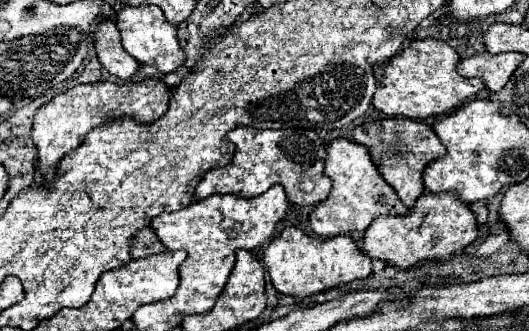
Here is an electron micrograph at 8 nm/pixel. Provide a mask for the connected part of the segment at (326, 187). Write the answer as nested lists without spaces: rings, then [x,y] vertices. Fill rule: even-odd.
[[[240,126],[228,134],[236,144],[236,154],[228,166],[206,172],[194,190],[198,200],[212,194],[232,194],[238,198],[252,198],[268,190],[272,184],[282,184],[292,204],[314,206],[332,190],[332,180],[324,176],[326,144],[314,130],[258,130],[254,126]]]

